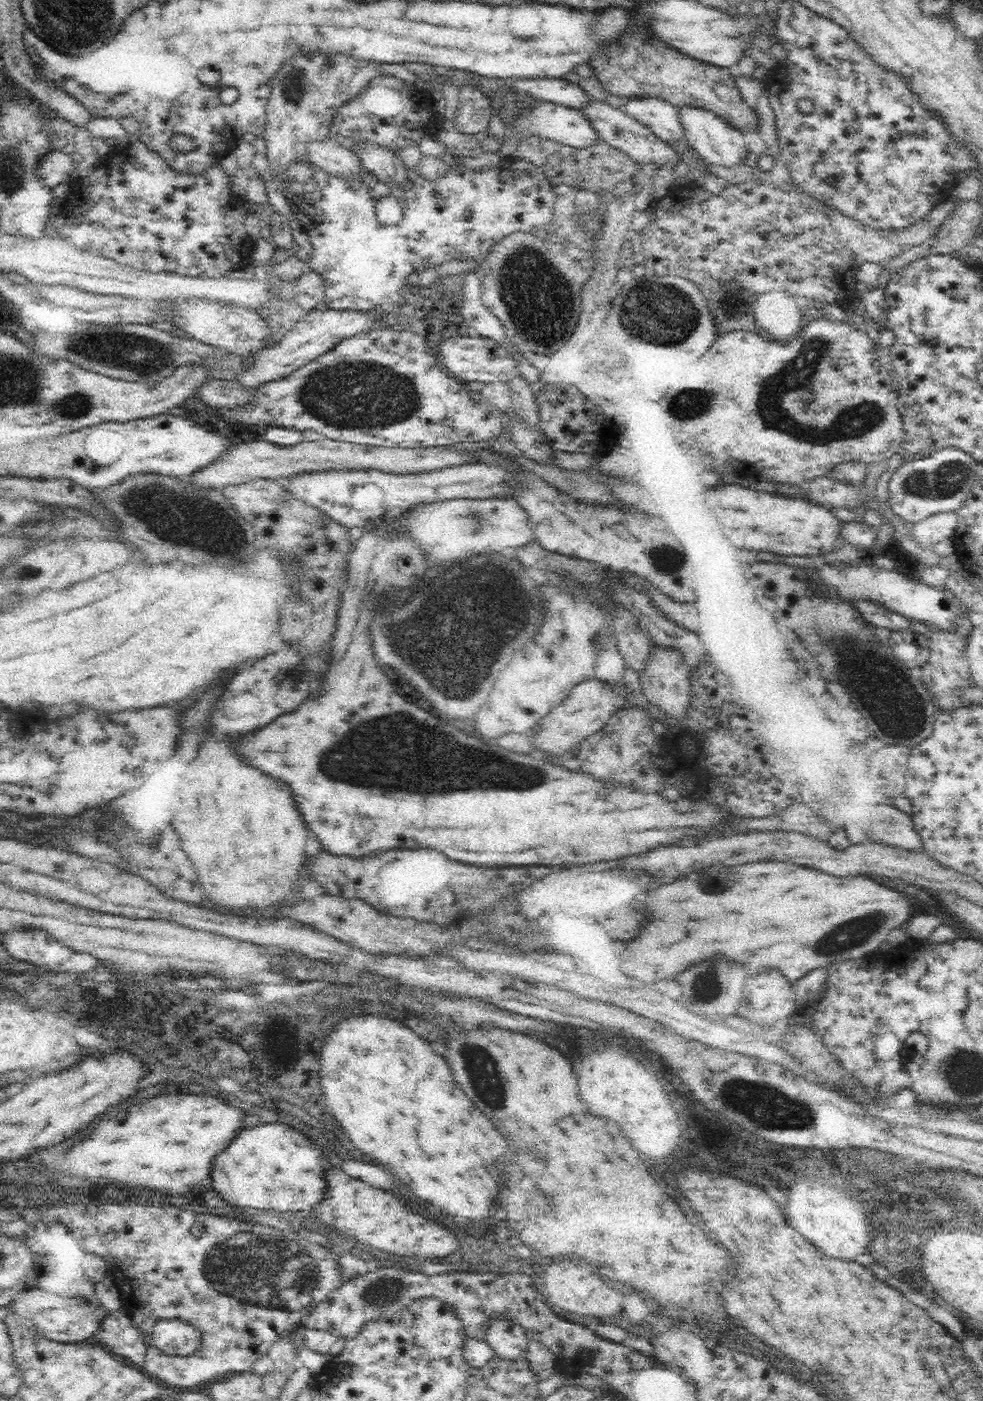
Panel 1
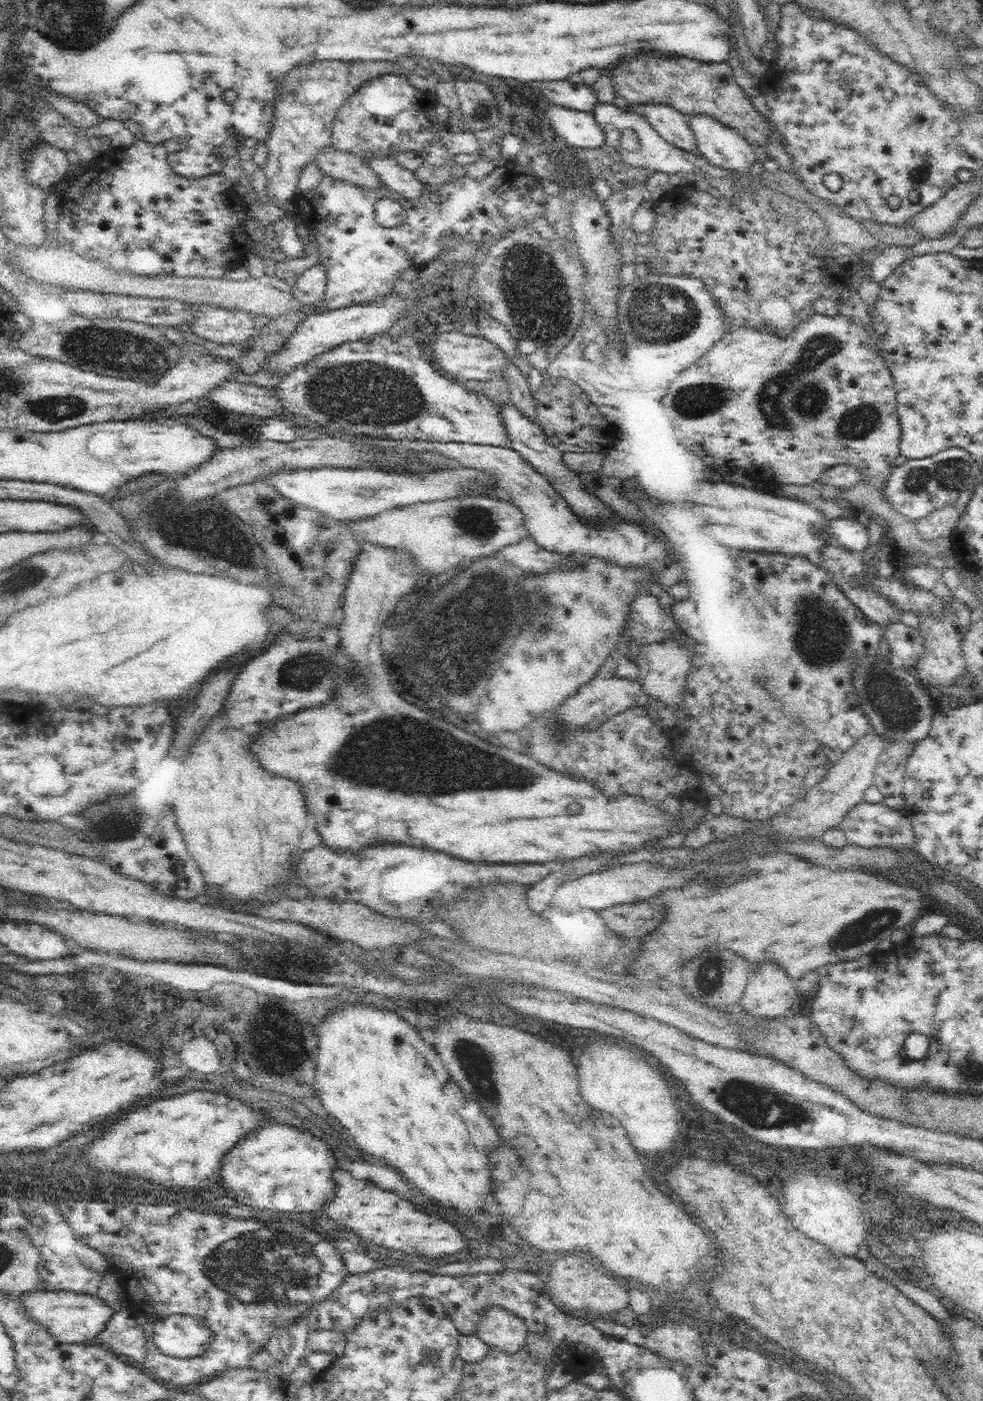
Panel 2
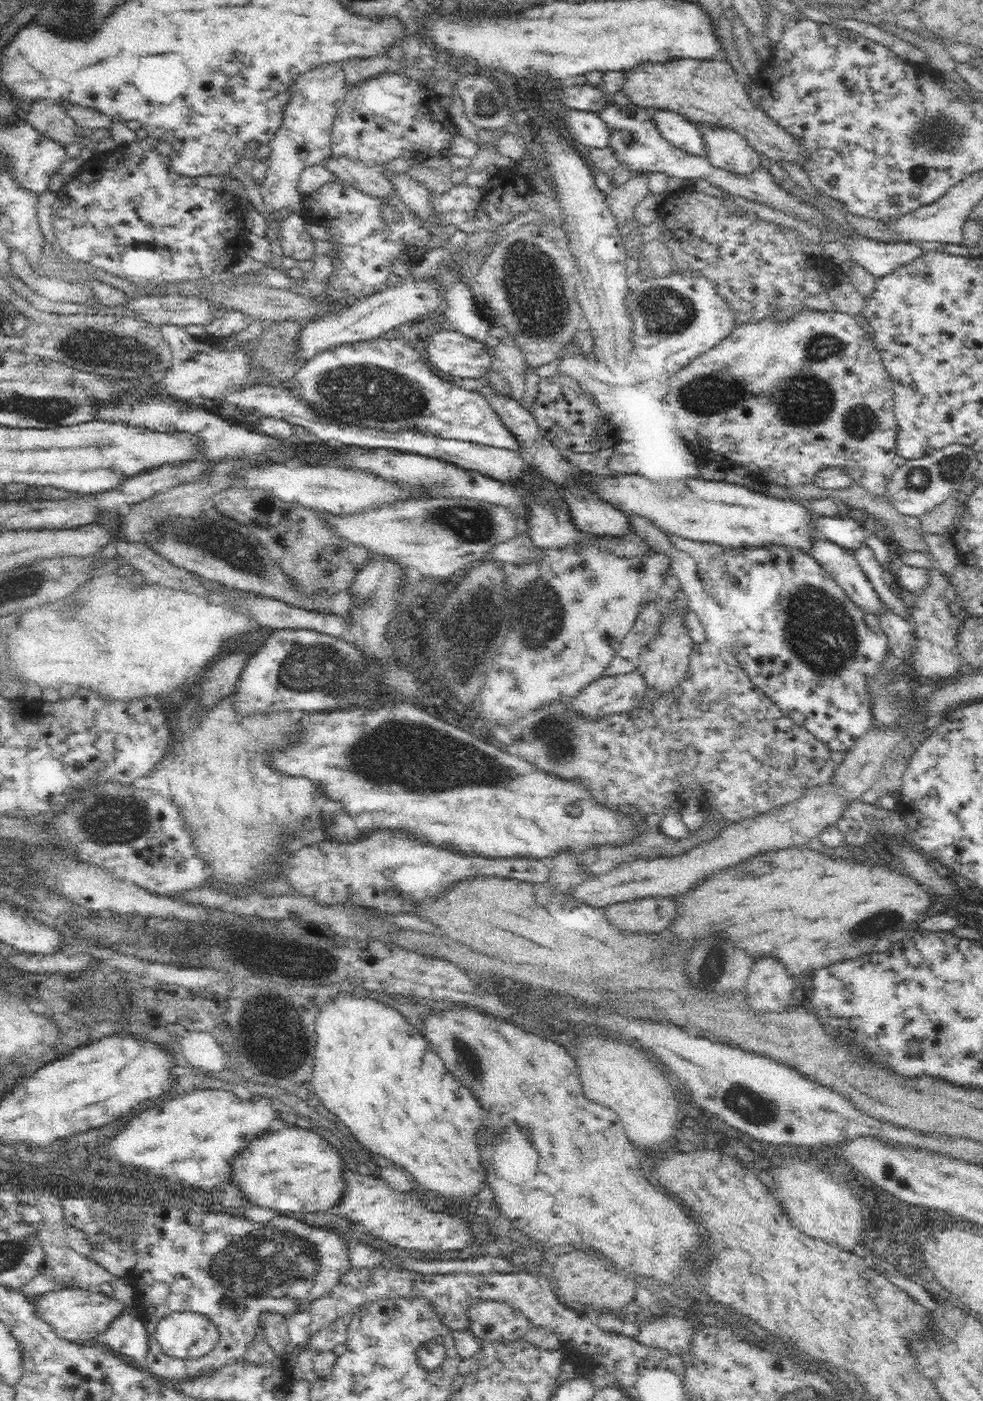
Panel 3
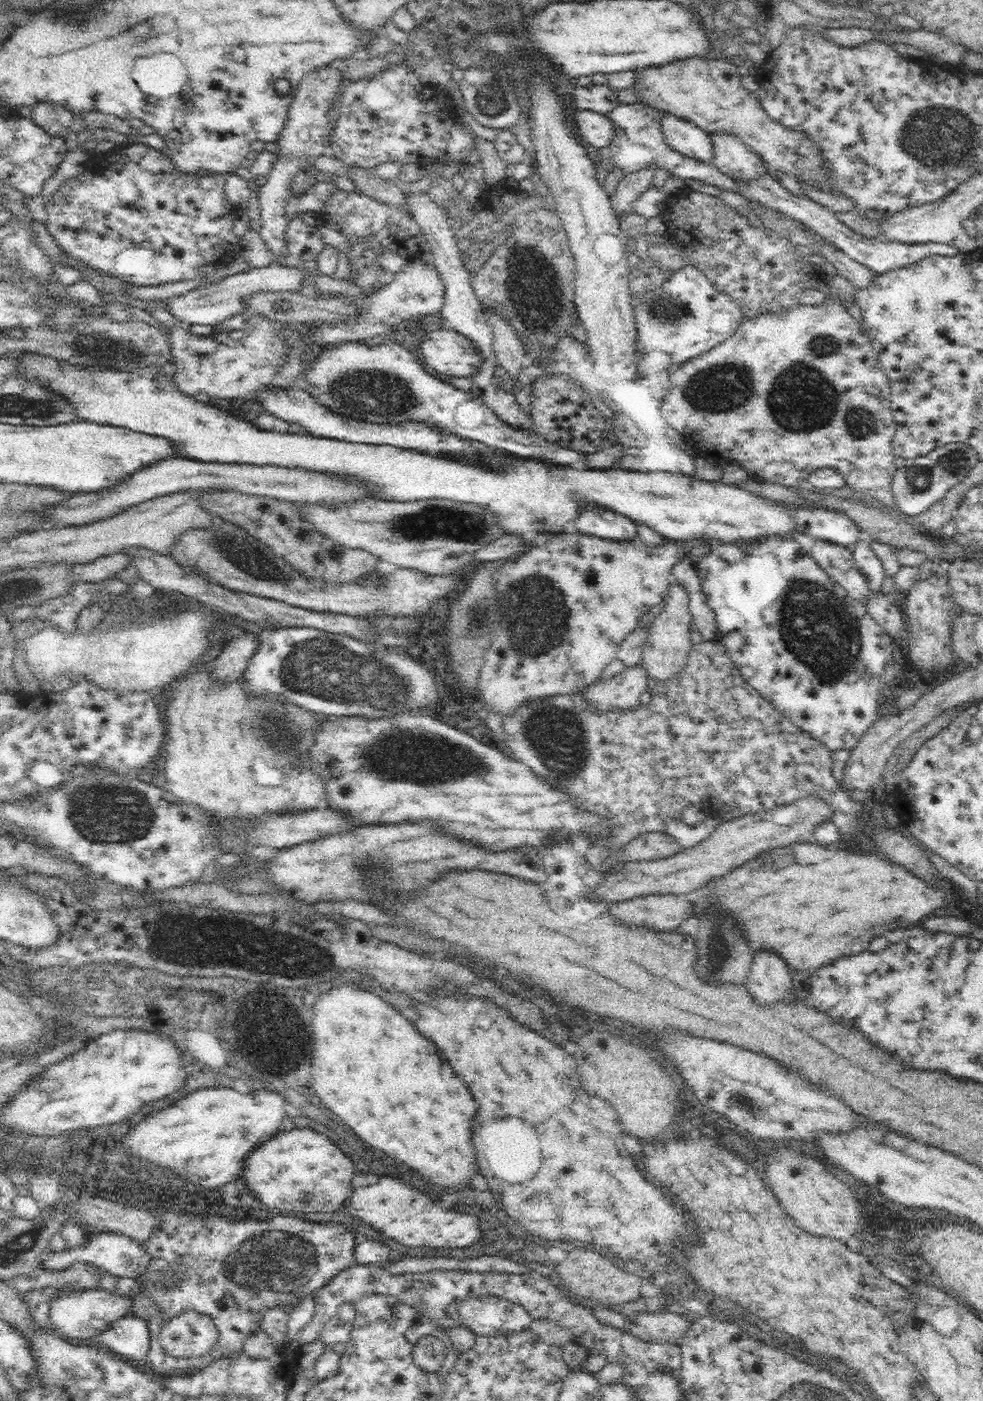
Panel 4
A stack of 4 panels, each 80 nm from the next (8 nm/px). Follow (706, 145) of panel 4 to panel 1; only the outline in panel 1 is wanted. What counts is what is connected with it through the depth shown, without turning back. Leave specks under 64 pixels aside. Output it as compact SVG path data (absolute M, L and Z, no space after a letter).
M638 95L618 102L624 112L657 138L685 149L678 106L661 97Z

